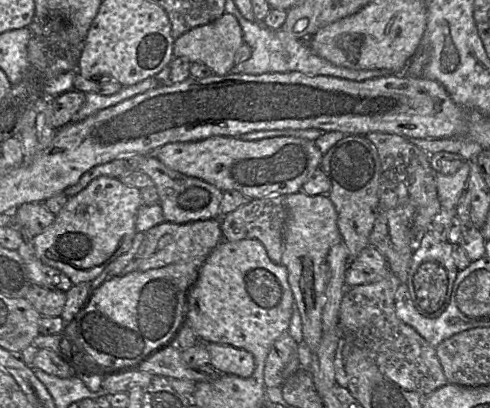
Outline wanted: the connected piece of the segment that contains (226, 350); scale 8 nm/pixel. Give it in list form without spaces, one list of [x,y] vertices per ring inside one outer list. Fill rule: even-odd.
[[[206,343],[210,355],[210,366],[219,373],[235,375],[241,378],[250,377],[255,369],[253,355],[231,345]]]

